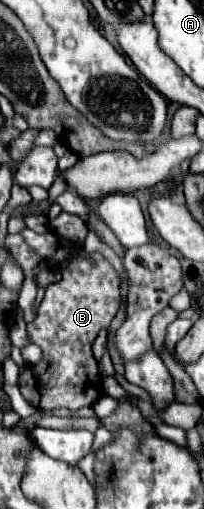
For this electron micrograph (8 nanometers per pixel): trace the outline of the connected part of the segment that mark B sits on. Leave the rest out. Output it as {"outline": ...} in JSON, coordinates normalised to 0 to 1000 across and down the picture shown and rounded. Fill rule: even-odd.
{"outline":[[[451,499],[471,519],[451,523],[441,511],[343,507],[304,519],[304,550],[265,554],[225,566],[216,589],[186,605],[186,621],[167,633],[137,637],[137,668],[206,684],[206,703],[176,715],[127,715],[88,735],[88,762],[108,778],[206,809],[265,809],[275,802],[333,802],[343,809],[382,809],[412,798],[461,798],[500,782],[500,735],[480,723],[480,707],[451,695],[451,672],[471,668],[500,644],[529,644],[569,609],[588,601],[588,574],[578,574],[578,538],[559,527],[490,503]]]}

